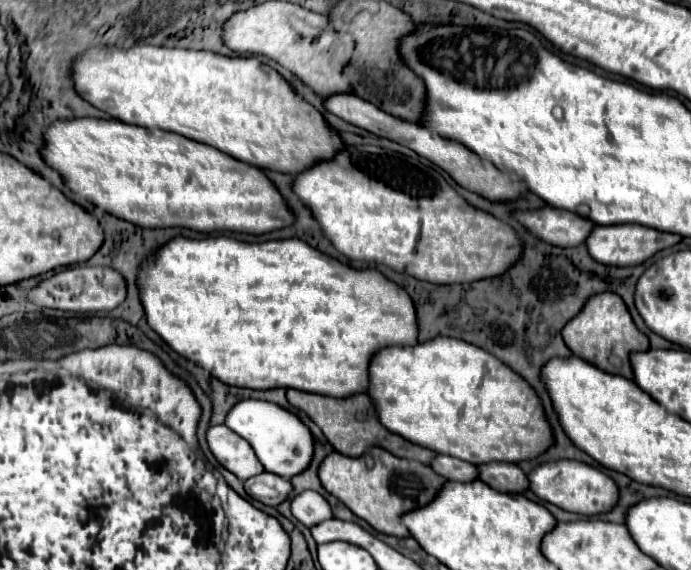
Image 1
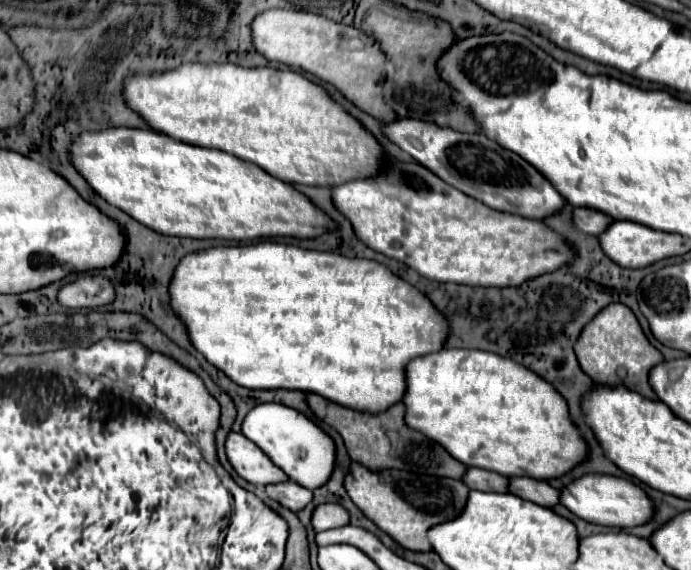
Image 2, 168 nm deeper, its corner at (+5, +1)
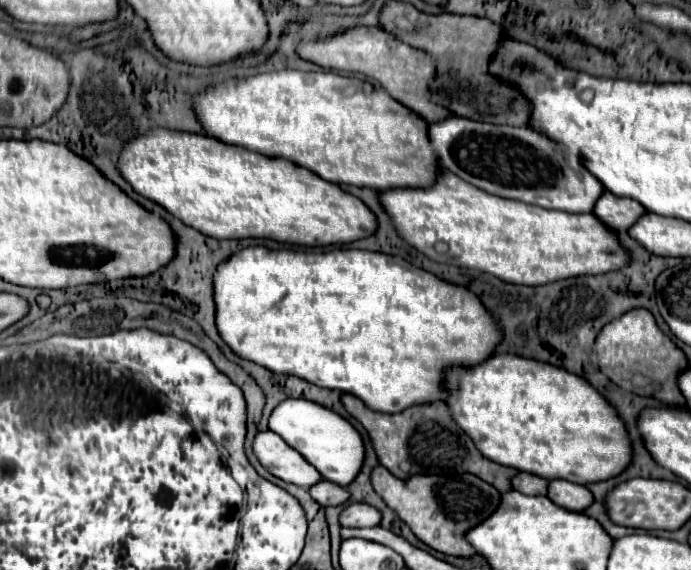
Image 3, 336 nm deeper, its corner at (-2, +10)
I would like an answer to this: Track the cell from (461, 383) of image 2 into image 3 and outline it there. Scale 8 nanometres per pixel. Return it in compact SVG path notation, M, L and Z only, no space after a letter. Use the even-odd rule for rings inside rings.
M494 354L474 368L448 368L444 386L450 392L446 404L454 420L474 440L476 448L496 464L530 472L546 480L592 484L622 474L632 462L632 440L616 408L606 402L590 382L584 382L584 378L564 368L512 354Z

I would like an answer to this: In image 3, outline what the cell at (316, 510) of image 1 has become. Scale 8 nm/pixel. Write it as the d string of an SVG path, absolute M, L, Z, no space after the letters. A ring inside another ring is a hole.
M350 504L344 508L344 512L340 514L340 524L342 526L350 526L350 528L366 528L366 526L376 526L380 524L382 514L368 504Z

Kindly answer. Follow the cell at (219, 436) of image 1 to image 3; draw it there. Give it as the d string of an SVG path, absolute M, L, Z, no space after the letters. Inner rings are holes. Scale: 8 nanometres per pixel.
M258 432L254 440L254 452L260 458L262 466L276 478L308 488L316 482L322 482L320 472L298 452L292 450L278 434Z

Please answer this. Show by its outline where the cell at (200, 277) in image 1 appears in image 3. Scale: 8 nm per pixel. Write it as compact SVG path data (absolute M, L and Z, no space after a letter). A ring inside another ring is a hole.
M254 246L254 248L244 248L240 250L238 254L234 254L232 258L228 258L226 262L222 262L216 270L216 276L214 276L214 300L216 300L216 326L218 326L218 332L220 336L224 338L224 342L242 358L246 360L252 360L256 364L262 364L266 366L268 370L276 372L276 374L294 374L306 382L312 382L320 388L332 388L332 390L340 390L340 392L348 392L348 394L354 394L358 396L370 410L376 410L376 412L400 412L400 410L406 410L408 406L416 406L420 402L438 402L442 400L444 402L444 386L442 386L442 380L444 380L444 370L448 366L476 366L476 362L484 362L484 358L490 358L494 348L500 344L500 326L496 326L496 318L492 318L492 314L488 314L488 310L484 310L484 304L480 302L480 298L470 292L468 288L464 286L456 286L456 284L450 284L446 280L440 280L438 276L422 270L422 268L416 268L412 266L410 262L406 262L404 258L400 256L388 256L388 254L382 254L382 252L370 252L370 250L328 250L328 252L296 252L296 250L268 250L264 246Z

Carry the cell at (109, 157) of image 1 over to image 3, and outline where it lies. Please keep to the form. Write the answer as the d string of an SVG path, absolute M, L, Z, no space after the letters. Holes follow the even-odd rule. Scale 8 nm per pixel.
M164 128L150 130L122 148L118 168L138 194L158 202L176 218L212 238L264 238L298 246L330 246L368 238L378 228L378 220L372 210L338 184L320 180L318 174L312 174L310 170L304 170L302 166L296 166L284 158L268 158L244 146L232 146L212 136Z

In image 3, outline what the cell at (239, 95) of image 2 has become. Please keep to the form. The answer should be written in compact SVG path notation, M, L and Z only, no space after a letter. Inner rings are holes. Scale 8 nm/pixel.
M280 70L280 72L270 72L270 74L258 74L246 80L228 80L220 86L214 86L202 94L196 96L194 112L198 120L202 122L204 130L218 138L224 140L226 144L238 144L248 150L266 154L266 156L280 156L288 158L298 166L304 166L312 172L316 172L320 178L334 182L334 184L348 184L348 186L366 186L374 190L390 190L390 188L408 188L408 186L432 186L432 178L436 178L436 170L440 170L440 160L436 158L436 150L432 150L432 142L428 142L428 122L420 118L416 112L410 112L404 104L396 102L390 94L386 94L384 88L374 88L370 82L362 82L358 78L342 78L334 72L300 72L300 70Z

